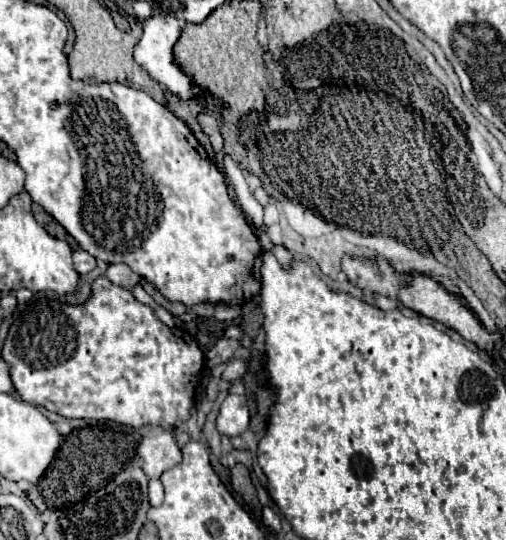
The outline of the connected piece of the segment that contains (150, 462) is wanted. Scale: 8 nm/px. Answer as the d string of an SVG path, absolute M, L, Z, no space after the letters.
M163 430L157 434L143 436L137 446L137 456L141 460L143 472L153 478L161 476L165 470L177 466L181 462L181 448L175 440L173 430Z

